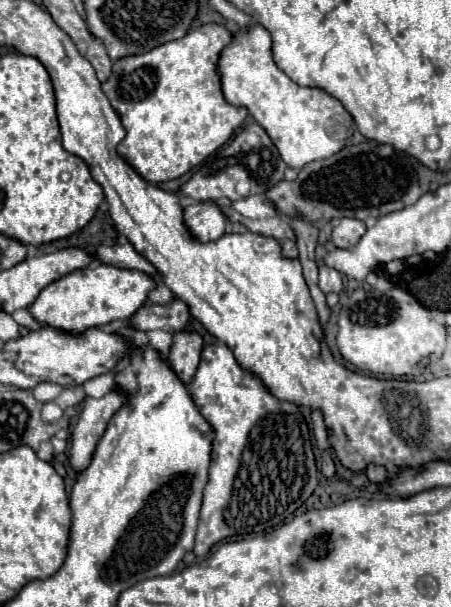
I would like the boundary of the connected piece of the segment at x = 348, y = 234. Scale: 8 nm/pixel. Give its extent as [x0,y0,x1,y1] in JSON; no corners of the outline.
[332,218,366,248]

